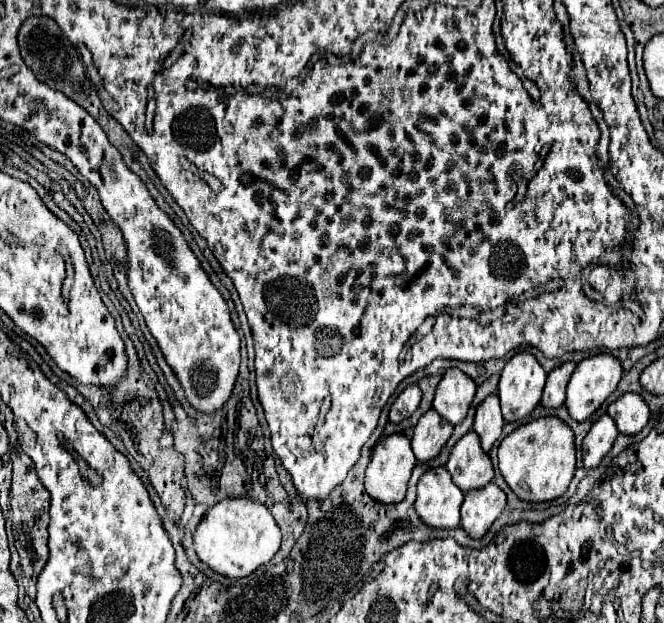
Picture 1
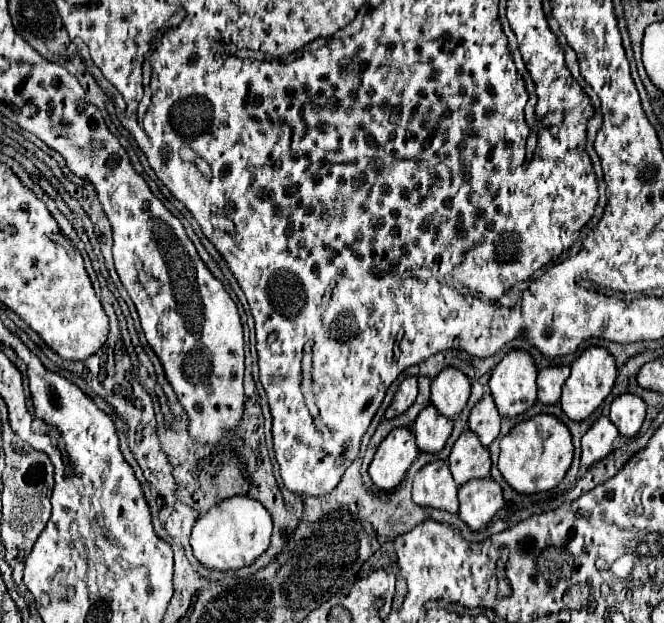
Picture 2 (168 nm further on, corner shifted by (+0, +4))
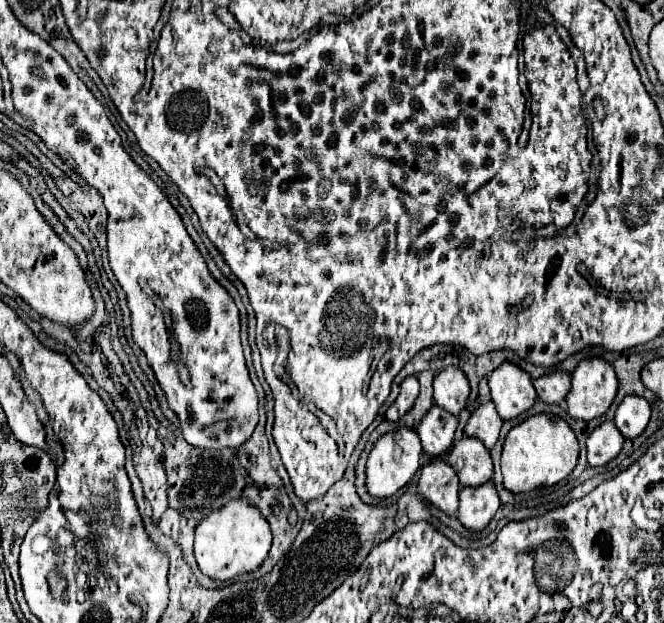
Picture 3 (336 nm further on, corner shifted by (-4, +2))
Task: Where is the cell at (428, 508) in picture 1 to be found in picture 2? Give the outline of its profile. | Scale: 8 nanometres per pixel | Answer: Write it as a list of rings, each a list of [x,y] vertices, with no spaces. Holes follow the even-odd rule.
[[[436,460],[426,464],[414,478],[412,500],[418,506],[446,510],[450,514],[458,512],[458,484],[450,476],[448,462]]]

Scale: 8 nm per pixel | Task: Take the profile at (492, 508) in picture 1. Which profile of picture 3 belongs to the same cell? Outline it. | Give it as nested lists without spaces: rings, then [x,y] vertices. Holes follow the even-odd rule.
[[[486,482],[478,488],[462,488],[460,490],[460,510],[458,520],[468,530],[484,530],[488,522],[500,508],[500,498],[496,492],[494,482]]]

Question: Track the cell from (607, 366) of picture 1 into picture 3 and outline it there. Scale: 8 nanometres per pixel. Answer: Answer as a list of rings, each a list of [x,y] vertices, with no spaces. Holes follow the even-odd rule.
[[[602,356],[582,360],[572,372],[572,388],[566,396],[566,410],[576,420],[594,420],[608,410],[616,390],[616,372]]]

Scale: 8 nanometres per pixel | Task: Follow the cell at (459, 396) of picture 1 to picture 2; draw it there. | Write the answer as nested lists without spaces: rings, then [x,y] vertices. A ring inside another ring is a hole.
[[[444,368],[432,380],[432,404],[442,412],[446,418],[454,418],[464,406],[470,396],[470,380],[458,368]]]

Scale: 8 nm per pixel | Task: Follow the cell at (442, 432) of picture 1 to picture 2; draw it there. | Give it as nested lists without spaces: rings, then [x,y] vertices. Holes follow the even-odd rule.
[[[428,404],[414,422],[416,446],[420,452],[426,454],[434,454],[442,450],[450,432],[452,432],[452,420],[442,416],[432,404]]]

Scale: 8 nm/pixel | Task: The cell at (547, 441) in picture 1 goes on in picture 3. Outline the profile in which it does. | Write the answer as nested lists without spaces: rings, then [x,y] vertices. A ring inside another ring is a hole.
[[[536,414],[514,426],[506,440],[502,452],[502,474],[504,486],[510,492],[530,492],[538,486],[554,486],[564,480],[578,462],[578,440],[572,428],[554,414]]]

